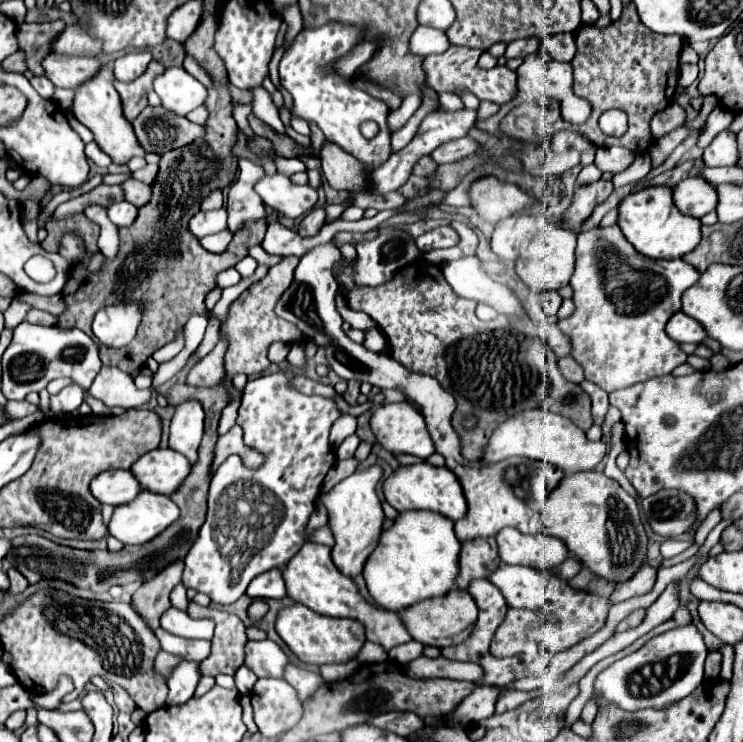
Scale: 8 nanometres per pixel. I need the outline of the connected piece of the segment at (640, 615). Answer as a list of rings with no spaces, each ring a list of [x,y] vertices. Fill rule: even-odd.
[[[636,609],[636,611],[632,611],[632,613],[628,613],[620,623],[618,623],[618,627],[616,627],[616,633],[620,633],[620,631],[626,631],[626,629],[630,629],[630,627],[638,627],[640,623],[642,623],[642,619],[644,619],[644,615],[646,615],[646,609]]]

